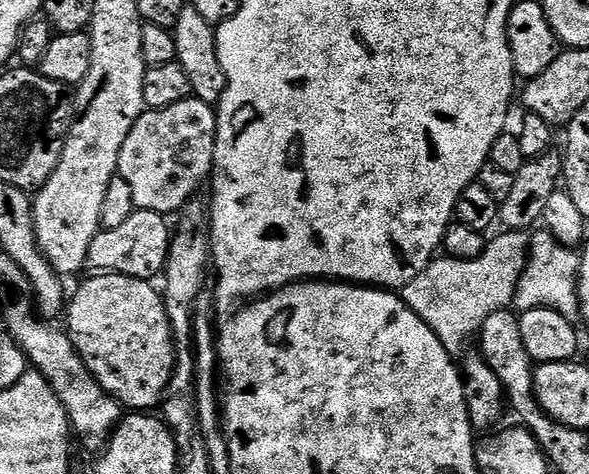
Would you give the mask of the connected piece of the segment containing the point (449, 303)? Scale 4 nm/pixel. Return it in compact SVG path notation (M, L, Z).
M509 230L500 232L496 239L489 241L485 245L482 256L474 260L458 260L447 256L436 256L427 268L418 272L410 284L406 284L402 291L404 303L442 340L442 348L453 356L460 356L465 353L464 345L468 342L468 337L479 335L482 324L486 316L492 315L499 310L507 310L513 305L515 300L516 289L518 288L519 278L523 270L527 267L529 235L522 230Z

